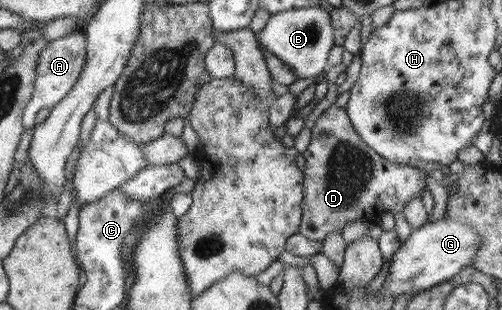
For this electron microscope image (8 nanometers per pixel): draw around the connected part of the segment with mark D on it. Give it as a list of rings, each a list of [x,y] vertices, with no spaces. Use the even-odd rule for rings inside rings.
[[[335,104],[326,109],[311,128],[311,140],[303,156],[306,164],[299,232],[318,245],[327,233],[342,233],[348,221],[358,219],[380,225],[384,212],[401,212],[410,200],[420,198],[427,189],[422,170],[411,163],[390,161],[370,149],[356,133],[345,108]],[[316,141],[326,144],[316,146]]]

